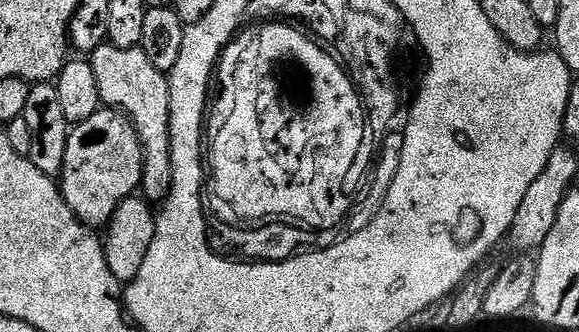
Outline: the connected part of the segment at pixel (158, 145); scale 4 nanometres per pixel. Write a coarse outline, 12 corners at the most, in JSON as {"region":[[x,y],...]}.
{"region":[[141,46],[89,57],[103,105],[134,121],[141,195],[170,192],[170,81]]}

